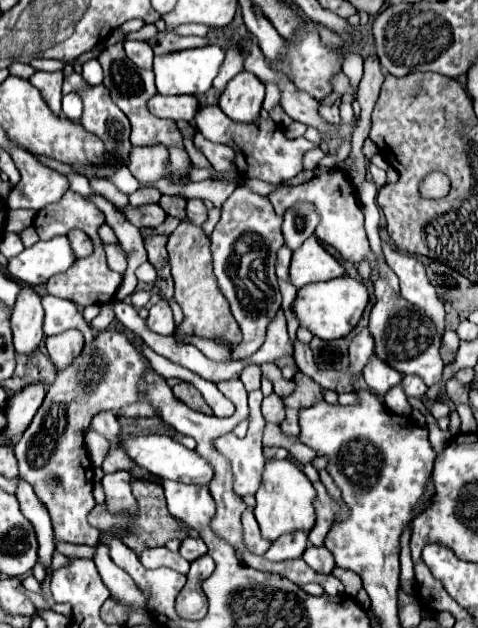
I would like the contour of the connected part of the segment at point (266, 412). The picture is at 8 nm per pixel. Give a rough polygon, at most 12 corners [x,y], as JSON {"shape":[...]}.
{"shape":[[278,394],[262,400],[266,422],[282,424],[284,400]]}

